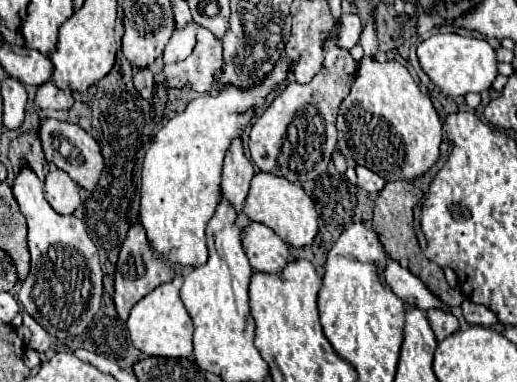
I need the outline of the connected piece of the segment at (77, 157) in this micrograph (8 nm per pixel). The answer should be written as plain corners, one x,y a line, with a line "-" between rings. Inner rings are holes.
45,117
45,119
41,119
41,125
39,125
39,139
41,139
47,161
51,161
59,169
67,171
67,175
75,183
79,183
83,189
93,189
97,185
97,179
103,171
103,157
101,157
101,149
97,145
97,141
87,131
83,131
75,123

